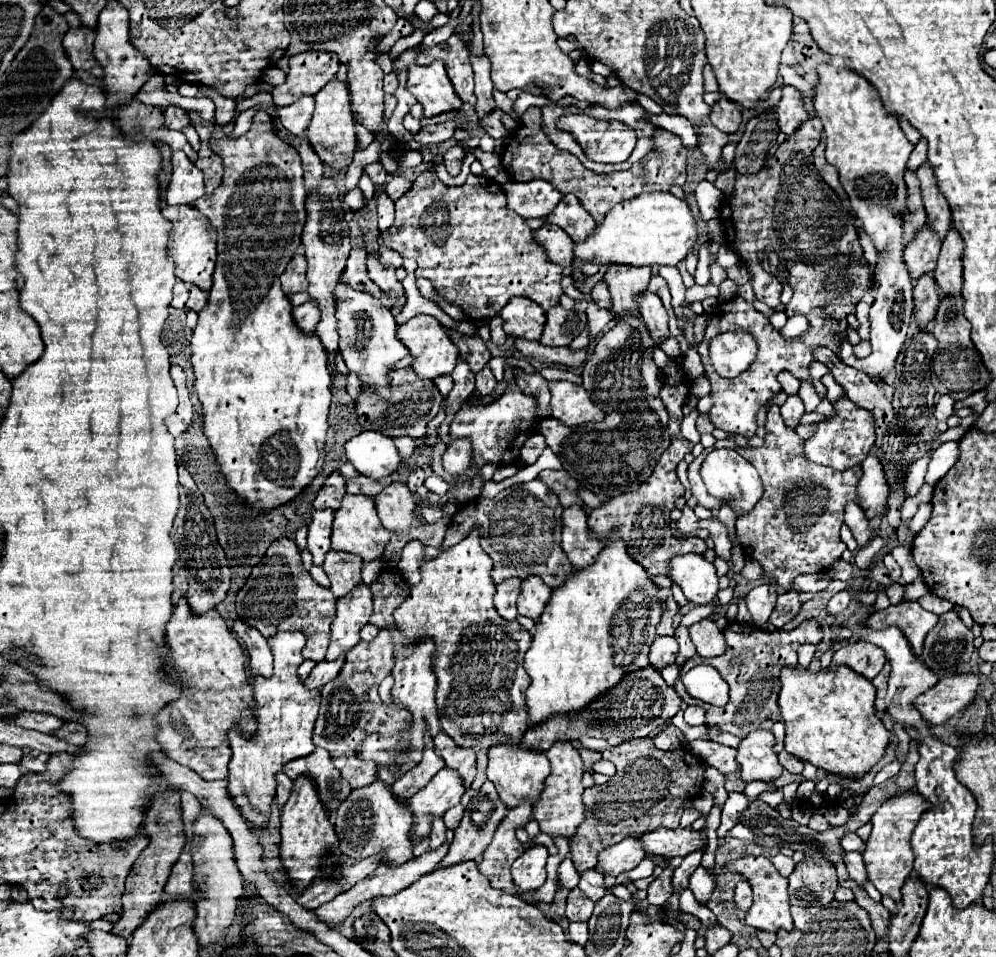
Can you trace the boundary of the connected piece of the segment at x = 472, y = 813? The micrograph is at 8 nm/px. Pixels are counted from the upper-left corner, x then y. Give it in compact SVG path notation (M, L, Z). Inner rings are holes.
M486 781L478 793L476 799L472 799L466 807L466 813L464 813L464 819L460 823L460 827L454 831L454 843L450 845L444 861L440 861L438 869L444 869L444 867L450 867L450 865L456 865L456 863L464 863L464 861L476 861L480 863L482 861L482 853L486 851L486 847L490 845L492 837L494 837L494 831L496 827L500 825L502 817L506 815L506 807L504 803L500 801L494 785L490 781Z

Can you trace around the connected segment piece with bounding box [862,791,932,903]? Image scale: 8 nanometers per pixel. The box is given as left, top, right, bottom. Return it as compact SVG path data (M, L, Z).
M904 791L904 793L890 797L888 801L884 801L884 805L872 815L872 835L866 841L866 849L862 853L866 871L868 871L868 879L874 883L874 887L882 895L892 897L896 903L902 899L900 889L912 873L914 853L910 847L910 835L912 835L916 823L920 821L922 813L926 813L928 809L932 809L932 803L926 801L920 793Z

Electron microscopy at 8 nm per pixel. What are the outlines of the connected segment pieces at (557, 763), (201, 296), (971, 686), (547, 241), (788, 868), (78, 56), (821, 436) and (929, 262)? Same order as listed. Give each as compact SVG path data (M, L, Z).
M558 741L548 749L548 761L552 767L552 773L546 779L546 787L540 795L540 801L534 807L534 819L540 825L540 831L554 837L564 837L564 839L572 839L572 835L576 833L576 829L580 827L580 823L584 821L584 803L582 803L582 759L578 755L578 751L570 745L570 741Z
M192 287L190 289L190 299L186 301L186 311L196 311L198 313L200 309L204 309L206 301L208 301L208 293L200 291L198 287Z
M976 675L942 677L932 689L916 697L914 705L930 725L940 725L952 715L964 711L978 693L980 679Z
M546 225L540 231L534 231L536 241L546 249L548 257L558 265L572 265L574 241L556 225Z
M778 853L778 855L772 859L772 863L774 863L774 867L780 871L780 875L784 875L784 877L788 877L788 875L794 871L794 867L796 867L796 863L792 861L792 857L786 857L786 855L782 855L782 853Z
M76 27L76 29L70 29L66 35L64 35L64 51L72 63L72 67L78 71L78 69L84 69L84 71L90 71L94 77L102 77L102 67L94 61L94 55L92 55L92 45L94 45L94 33L86 27Z
M842 395L834 403L834 409L836 409L836 415L830 417L828 421L818 423L818 431L812 435L812 439L804 443L804 453L814 463L828 465L832 469L850 469L864 461L864 457L868 455L870 447L876 441L874 417L870 411L854 405L846 395Z
M924 225L916 233L916 239L904 249L904 263L908 265L910 277L916 281L922 275L932 273L936 269L938 253L940 253L938 237L928 225Z

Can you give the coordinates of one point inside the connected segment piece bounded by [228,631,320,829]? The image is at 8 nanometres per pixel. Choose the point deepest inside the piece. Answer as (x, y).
(287, 711)

